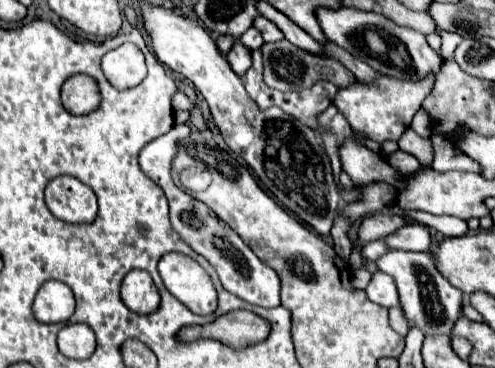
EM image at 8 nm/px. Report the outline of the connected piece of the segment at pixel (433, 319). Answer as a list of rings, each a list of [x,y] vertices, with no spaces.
[[[388,250],[376,260],[378,268],[390,274],[398,286],[400,304],[404,316],[418,326],[424,334],[450,334],[450,328],[460,316],[462,292],[454,288],[436,268],[434,254],[430,252],[408,252],[408,250]]]

